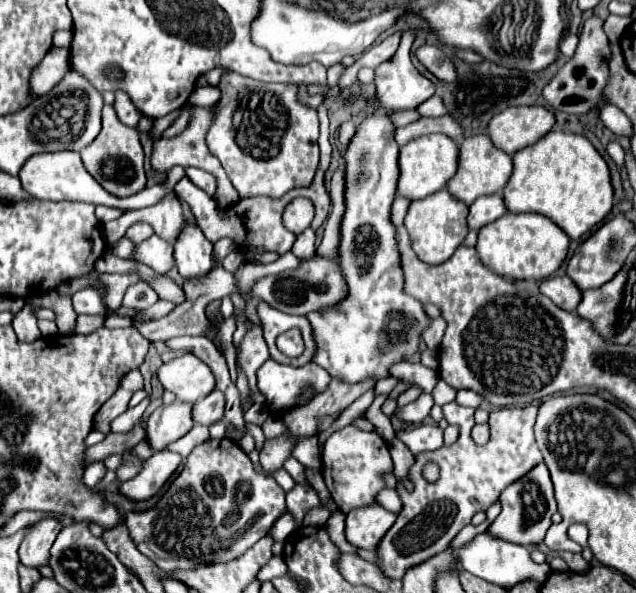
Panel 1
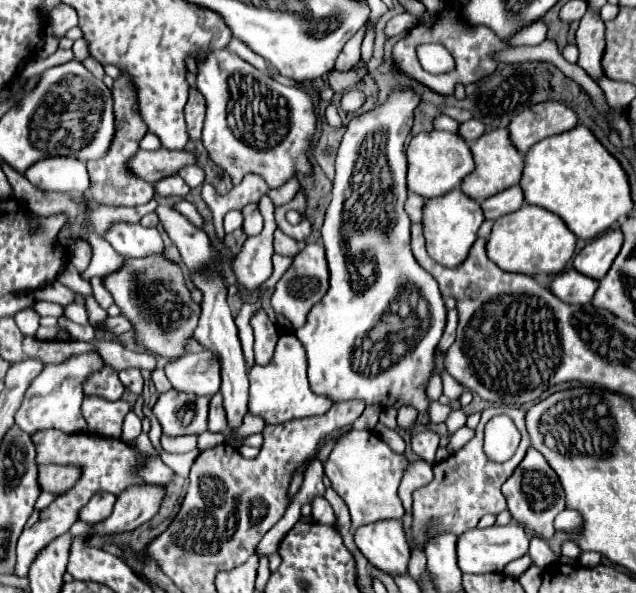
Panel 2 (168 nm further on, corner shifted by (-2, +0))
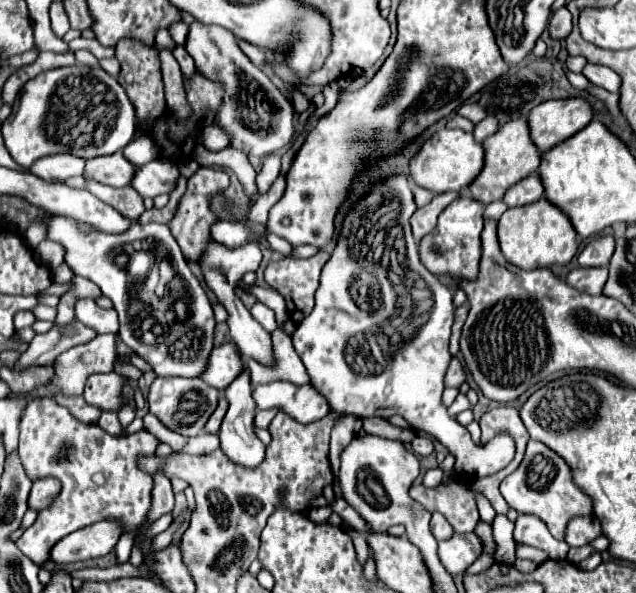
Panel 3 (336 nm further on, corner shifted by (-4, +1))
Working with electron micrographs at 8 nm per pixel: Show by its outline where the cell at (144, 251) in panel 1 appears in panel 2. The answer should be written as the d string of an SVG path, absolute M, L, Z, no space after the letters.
M112 222L104 238L112 244L112 248L118 254L124 254L130 258L144 258L148 254L164 252L164 244L162 244L158 230L146 228L142 224Z

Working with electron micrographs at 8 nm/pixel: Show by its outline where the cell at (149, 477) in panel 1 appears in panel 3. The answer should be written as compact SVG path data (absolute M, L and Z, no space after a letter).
M104 519L84 529L78 529L52 547L50 561L54 561L56 565L66 565L74 561L104 557L118 543L124 531L122 527L124 525L120 521Z

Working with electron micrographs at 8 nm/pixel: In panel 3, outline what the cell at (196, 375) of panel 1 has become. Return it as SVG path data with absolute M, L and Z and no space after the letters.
M224 343L224 345L212 349L206 369L202 371L200 379L212 387L224 391L242 369L244 369L244 361L242 361L238 347L234 343Z

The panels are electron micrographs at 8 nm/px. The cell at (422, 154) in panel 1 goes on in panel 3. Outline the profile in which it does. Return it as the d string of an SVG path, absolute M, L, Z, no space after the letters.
M440 129L428 141L424 141L420 151L410 159L410 179L436 195L446 191L458 193L460 189L468 187L474 181L482 165L484 165L484 149L480 143L474 141L472 133L460 129Z

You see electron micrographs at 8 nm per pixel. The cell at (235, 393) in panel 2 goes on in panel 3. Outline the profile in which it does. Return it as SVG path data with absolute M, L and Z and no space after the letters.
M244 369L226 389L224 389L224 395L230 403L228 407L228 413L222 421L222 427L220 427L220 449L238 465L244 465L244 467L256 467L260 465L260 461L264 461L264 443L254 435L254 413L256 413L256 405L254 405L254 399L252 399L252 383L250 383L250 371Z

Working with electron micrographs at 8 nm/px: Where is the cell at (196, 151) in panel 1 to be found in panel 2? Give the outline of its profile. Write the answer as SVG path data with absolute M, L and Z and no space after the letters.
M158 148L154 152L138 150L128 162L128 170L132 170L132 174L136 174L138 178L154 184L160 178L178 174L178 170L188 164L196 164L196 160L190 152Z

